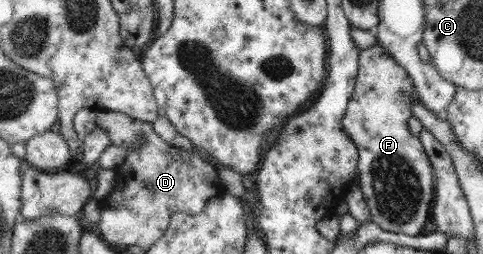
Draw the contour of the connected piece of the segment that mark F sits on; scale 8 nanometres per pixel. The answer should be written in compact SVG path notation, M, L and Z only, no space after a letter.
M377 43L376 45L370 46L370 48L361 49L359 56L358 75L356 75L357 79L354 94L353 97L350 97L346 113L344 114L344 117L342 117L342 130L350 134L350 138L354 140L356 148L358 148L357 175L355 181L363 193L363 198L367 203L368 210L370 210L370 219L375 225L378 225L381 229L392 233L417 236L422 233L423 227L426 221L428 221L430 202L435 197L435 183L433 167L424 151L424 147L422 147L422 142L419 140L419 137L414 136L412 132L410 132L410 127L408 126L408 119L413 116L412 103L416 100L416 97L414 96L414 83L409 77L408 72L406 72L406 70L396 62L396 60L394 60L394 57L392 57L390 53L386 52L386 48L384 48L382 44Z

